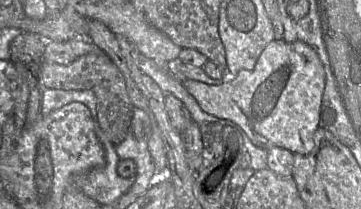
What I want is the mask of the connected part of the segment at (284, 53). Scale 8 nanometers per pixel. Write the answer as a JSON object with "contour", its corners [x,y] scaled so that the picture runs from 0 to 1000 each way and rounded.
{"contour":[[[784,191],[748,201],[717,268],[701,335],[668,335],[601,411],[540,383],[507,383],[507,411],[546,483],[554,517],[601,565],[659,598],[712,703],[745,718],[776,703],[812,737],[856,737],[870,703],[870,641],[884,612],[892,459],[900,421],[900,344],[875,244],[853,211]]]}

